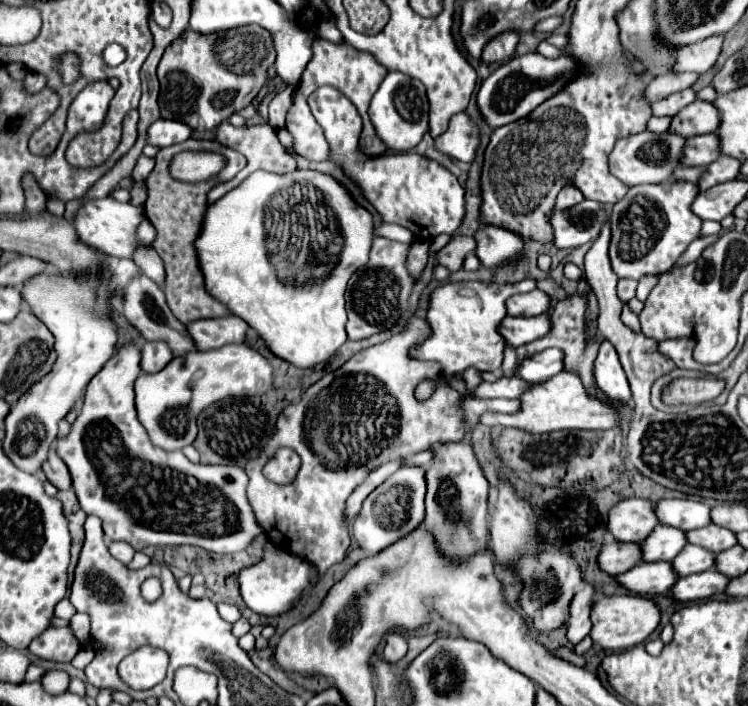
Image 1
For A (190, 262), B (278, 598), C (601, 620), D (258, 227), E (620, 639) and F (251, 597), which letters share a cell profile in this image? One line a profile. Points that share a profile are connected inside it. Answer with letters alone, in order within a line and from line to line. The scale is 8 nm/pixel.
A
B F
C E
D

